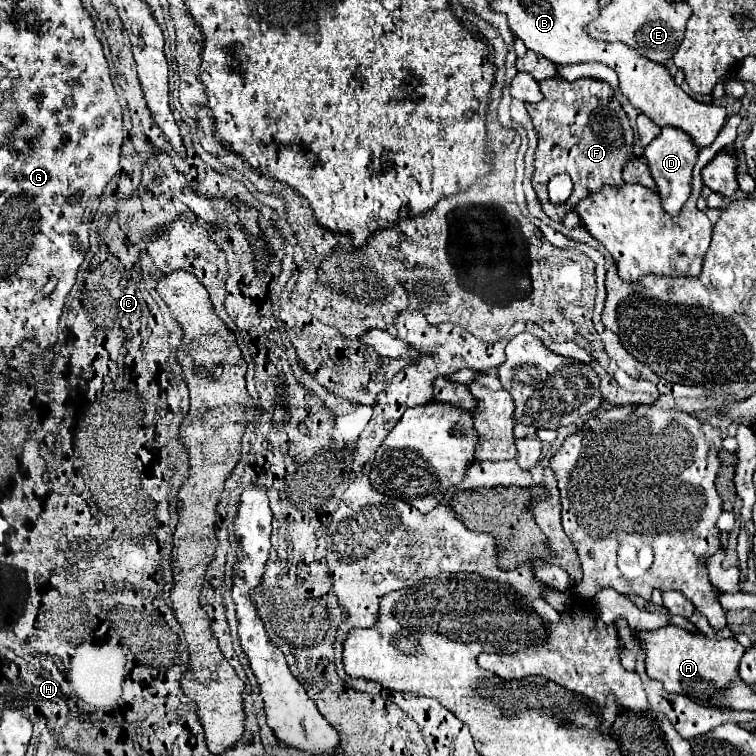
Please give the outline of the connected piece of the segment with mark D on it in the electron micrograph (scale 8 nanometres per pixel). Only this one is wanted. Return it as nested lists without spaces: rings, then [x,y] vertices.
[[[668,126],[662,130],[662,134],[652,144],[644,148],[644,156],[648,158],[648,168],[658,186],[656,192],[660,196],[664,212],[668,212],[670,216],[676,216],[692,192],[692,186],[690,186],[692,168],[698,158],[698,150],[696,146],[692,146],[692,138],[688,138],[682,130]]]

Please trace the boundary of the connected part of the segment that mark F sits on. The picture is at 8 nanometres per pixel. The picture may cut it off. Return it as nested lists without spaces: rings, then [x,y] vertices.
[[[546,78],[540,82],[540,92],[544,96],[542,102],[526,104],[538,134],[532,186],[544,214],[550,220],[560,222],[568,212],[568,206],[548,204],[548,194],[544,194],[548,178],[552,178],[552,174],[570,174],[574,182],[572,202],[580,202],[580,198],[600,190],[604,184],[622,186],[622,168],[634,158],[634,132],[616,92],[604,80],[580,78],[576,82],[560,82],[560,78]]]

